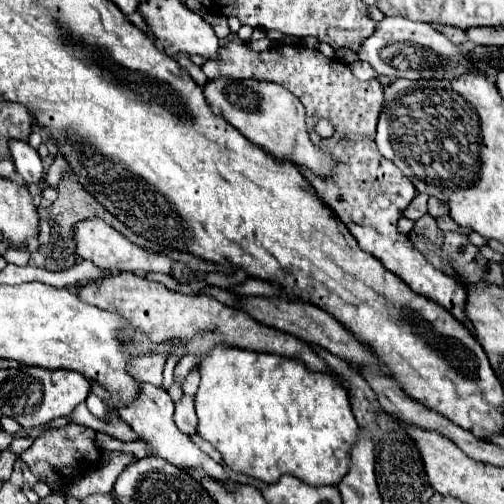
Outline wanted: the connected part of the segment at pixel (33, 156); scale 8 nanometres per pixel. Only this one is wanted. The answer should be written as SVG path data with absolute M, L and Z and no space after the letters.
M11 141L9 143L9 153L15 163L17 173L23 177L23 181L29 183L41 183L43 181L43 163L39 153L25 141Z

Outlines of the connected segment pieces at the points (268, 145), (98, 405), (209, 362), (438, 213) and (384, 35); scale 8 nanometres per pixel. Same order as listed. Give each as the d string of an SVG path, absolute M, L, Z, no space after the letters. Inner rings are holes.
M215 77L203 85L203 95L215 115L221 115L251 143L259 145L273 157L289 159L297 167L307 167L319 177L327 177L335 167L335 159L311 143L305 125L305 107L285 87L259 79Z
M89 393L89 397L87 397L87 409L95 415L95 417L99 417L99 419L103 419L105 417L105 405L103 405L103 401L95 395L95 393Z
M217 345L207 355L207 359L201 363L199 373L201 373L201 383L199 383L199 391L195 395L195 411L197 411L197 419L199 419L197 435L201 435L205 441L209 441L221 453L227 467L231 467L233 471L245 473L253 479L259 479L263 483L277 483L281 479L281 475L291 473L309 485L339 485L339 479L343 479L343 475L347 473L347 467L351 461L351 447L355 447L359 427L357 427L357 421L353 417L347 391L335 379L331 379L325 373L309 371L297 359L287 359L287 357L279 357L279 355L271 355L271 353L255 353L255 351L245 351L245 349L225 347L225 345Z
M429 197L429 215L433 215L433 217L445 217L445 215L449 215L447 203L443 203L441 199Z
M385 17L377 23L375 33L363 41L357 51L361 61L373 65L379 75L387 75L391 79L405 77L405 79L453 79L467 71L475 71L461 53L443 33L435 31L429 23L409 21L405 17Z

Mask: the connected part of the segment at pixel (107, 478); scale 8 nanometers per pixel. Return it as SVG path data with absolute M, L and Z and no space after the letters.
M109 453L109 459L105 463L101 463L97 469L77 477L65 491L67 497L73 497L77 501L89 497L89 495L95 495L95 493L111 493L113 491L113 485L115 485L115 479L119 477L119 473L135 463L137 457L131 455L131 453Z

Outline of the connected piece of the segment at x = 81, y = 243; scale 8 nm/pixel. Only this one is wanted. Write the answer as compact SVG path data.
M101 219L79 221L75 225L75 231L73 231L73 241L75 241L75 255L77 257L93 261L99 269L105 269L105 271L129 271L129 273L157 271L157 273L171 273L171 265L175 263L167 255L159 255L159 253L147 251L147 249L131 243L129 239L125 239L121 233L117 233L113 227L109 227Z

